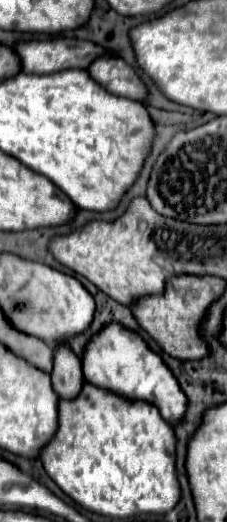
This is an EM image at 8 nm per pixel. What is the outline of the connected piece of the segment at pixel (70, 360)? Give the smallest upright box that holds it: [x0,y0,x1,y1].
[52,344,84,400]

